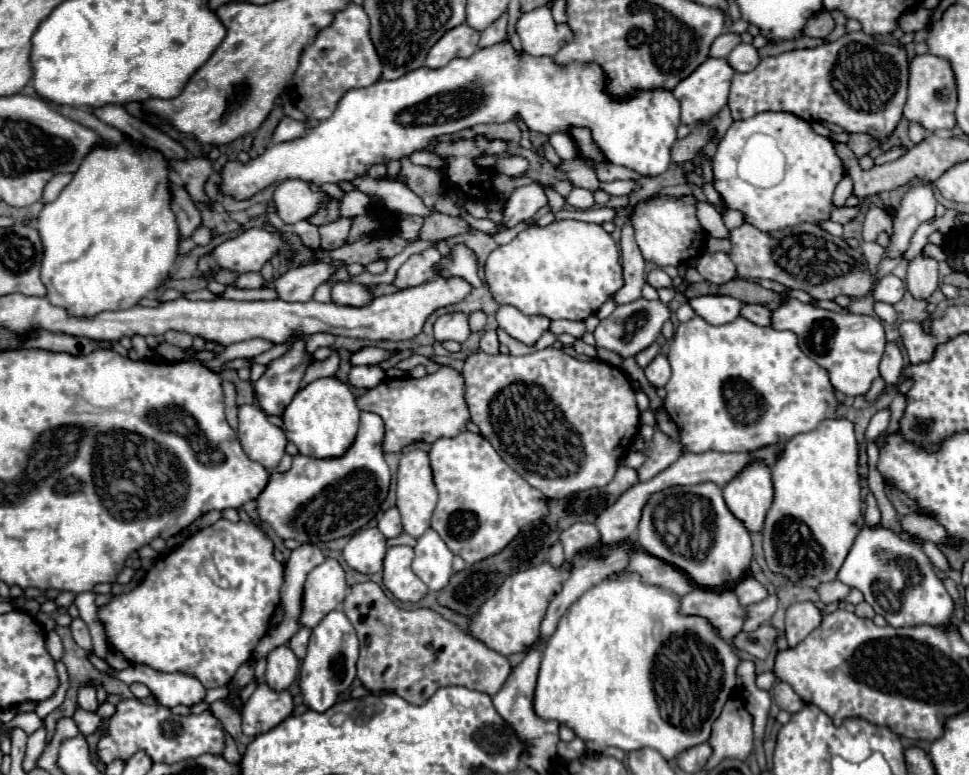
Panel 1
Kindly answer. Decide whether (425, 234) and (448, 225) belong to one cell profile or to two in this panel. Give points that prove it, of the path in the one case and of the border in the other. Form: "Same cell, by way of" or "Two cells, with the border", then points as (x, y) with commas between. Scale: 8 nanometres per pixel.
Same cell, by way of (437, 234)

